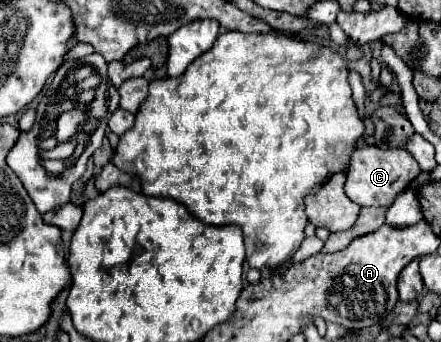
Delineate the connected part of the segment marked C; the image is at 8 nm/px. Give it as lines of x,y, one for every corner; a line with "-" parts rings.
358,146
348,172
346,172
346,194
350,200
354,200
358,206
390,206
396,198
396,194
400,194
402,190
406,190
406,186
420,174
420,166
418,162
410,156
408,150
404,148
376,148
376,146

